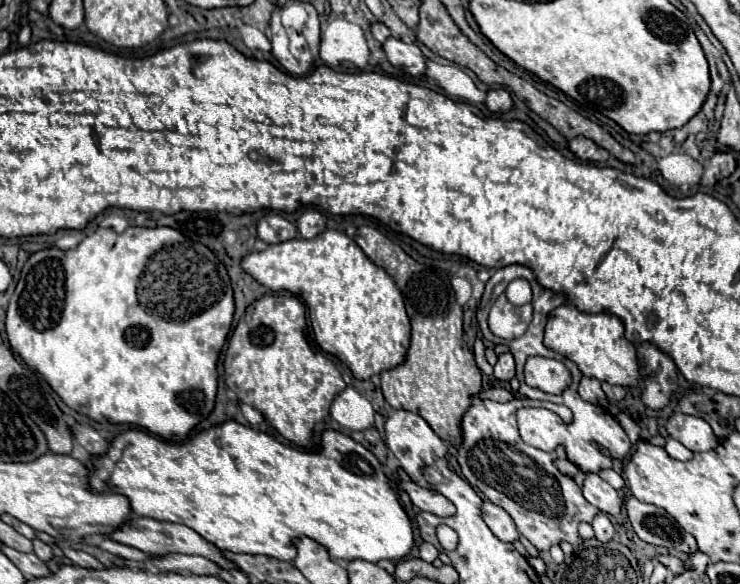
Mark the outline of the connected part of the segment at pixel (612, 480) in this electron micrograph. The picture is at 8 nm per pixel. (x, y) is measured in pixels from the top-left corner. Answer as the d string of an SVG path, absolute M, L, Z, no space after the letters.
M603 470L603 472L599 472L599 476L605 480L605 482L609 482L615 490L621 490L623 488L623 478L621 478L621 474L617 474L615 470Z

